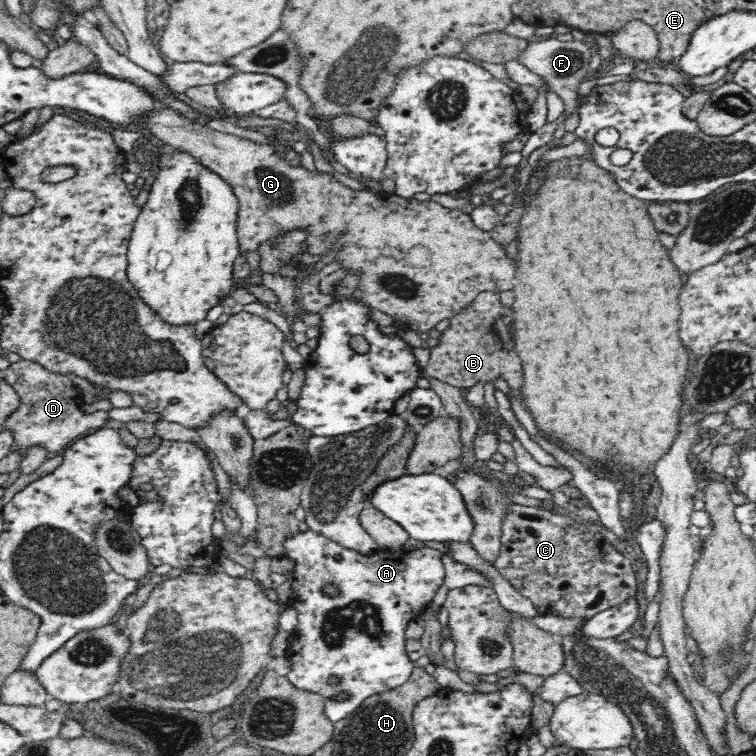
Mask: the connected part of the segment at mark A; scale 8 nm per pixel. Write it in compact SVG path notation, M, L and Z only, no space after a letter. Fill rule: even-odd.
M309 529L305 533L298 531L291 537L288 537L283 543L283 555L292 558L295 562L295 566L290 574L292 595L289 604L297 611L298 626L290 633L289 652L285 654L292 663L292 670L290 670L290 673L286 677L292 686L297 688L297 690L312 691L322 695L325 699L324 712L326 716L333 723L337 723L342 718L346 718L350 712L354 712L363 703L364 699L368 699L369 696L377 695L384 691L392 691L393 688L404 684L410 679L412 672L415 670L415 664L408 657L408 651L405 648L407 641L405 632L410 622L421 618L422 614L426 612L426 608L432 604L434 595L438 592L440 586L445 584L445 568L444 563L442 563L442 556L445 556L445 553L442 553L438 549L421 546L412 542L407 546L398 548L378 548L378 551L372 552L370 555L362 555L354 550L342 548L336 541L330 540L329 537L322 535L322 533L316 533L313 529ZM326 586L334 586L336 594L328 594ZM331 676L340 677L342 680L341 685L328 685L328 679Z

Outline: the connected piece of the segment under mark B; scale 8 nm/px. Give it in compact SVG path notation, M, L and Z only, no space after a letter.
M492 291L478 294L462 312L448 319L448 327L438 336L438 344L430 348L424 372L463 391L476 384L494 383L502 378L511 389L522 384L520 358L512 340L512 308L500 302L500 295Z

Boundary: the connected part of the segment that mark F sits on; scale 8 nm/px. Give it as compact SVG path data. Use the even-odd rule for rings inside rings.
M553 35L539 42L529 42L528 46L515 58L515 61L528 67L530 72L540 75L542 80L546 81L549 90L563 100L562 116L566 116L568 119L574 114L579 99L576 85L585 78L590 69L590 51L586 44L575 40L564 43Z

